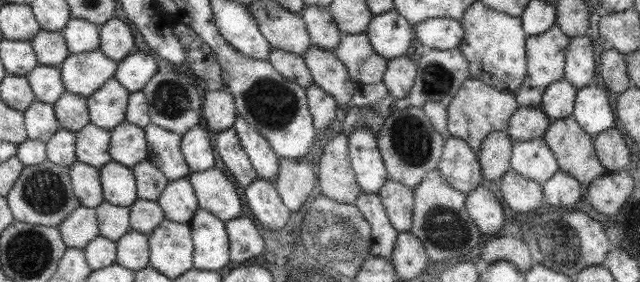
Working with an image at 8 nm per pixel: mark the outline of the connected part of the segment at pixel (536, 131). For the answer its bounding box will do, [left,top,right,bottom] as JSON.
[505,106,550,140]

